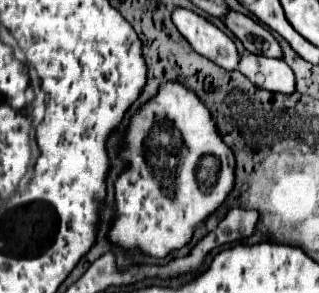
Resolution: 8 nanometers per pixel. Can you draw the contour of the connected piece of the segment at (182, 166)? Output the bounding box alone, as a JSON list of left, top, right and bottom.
[108,82,234,258]

